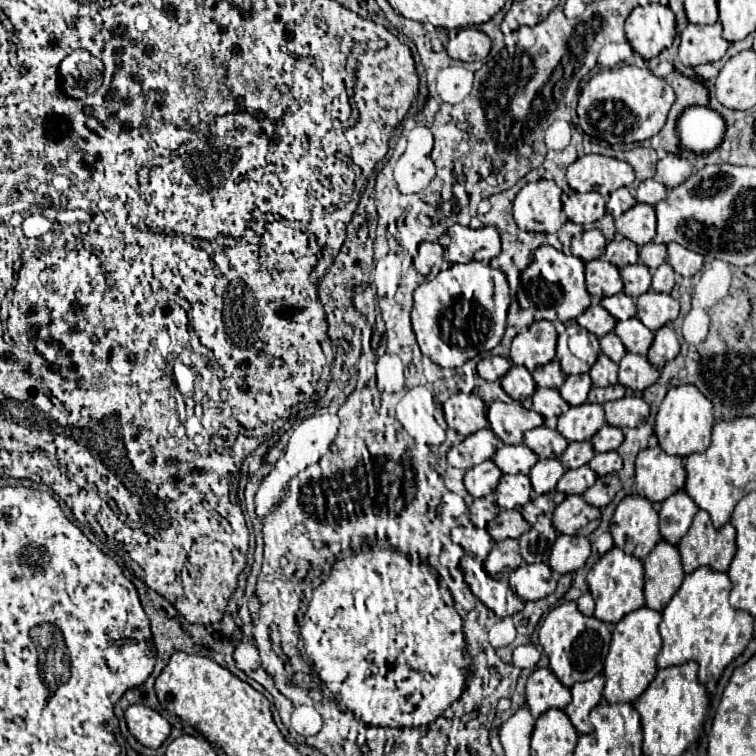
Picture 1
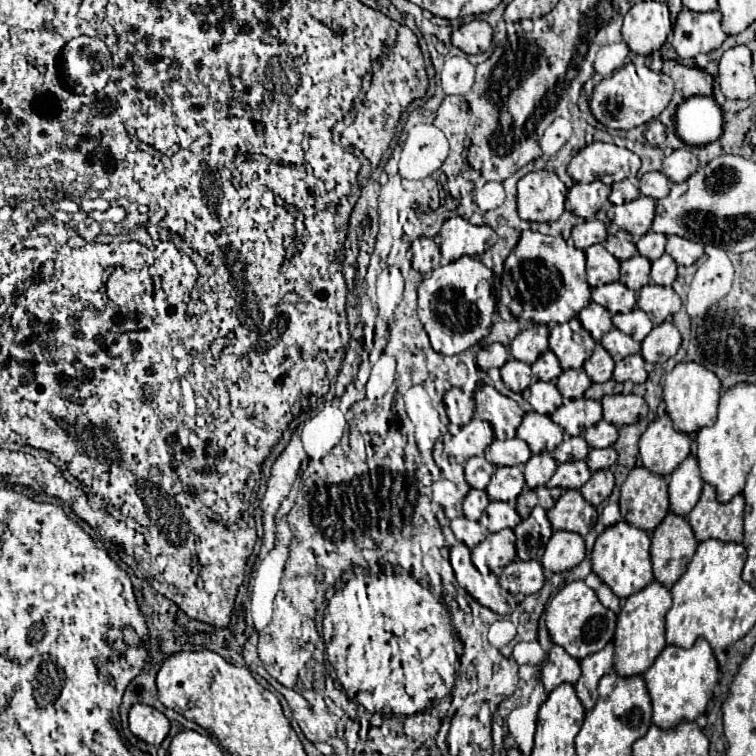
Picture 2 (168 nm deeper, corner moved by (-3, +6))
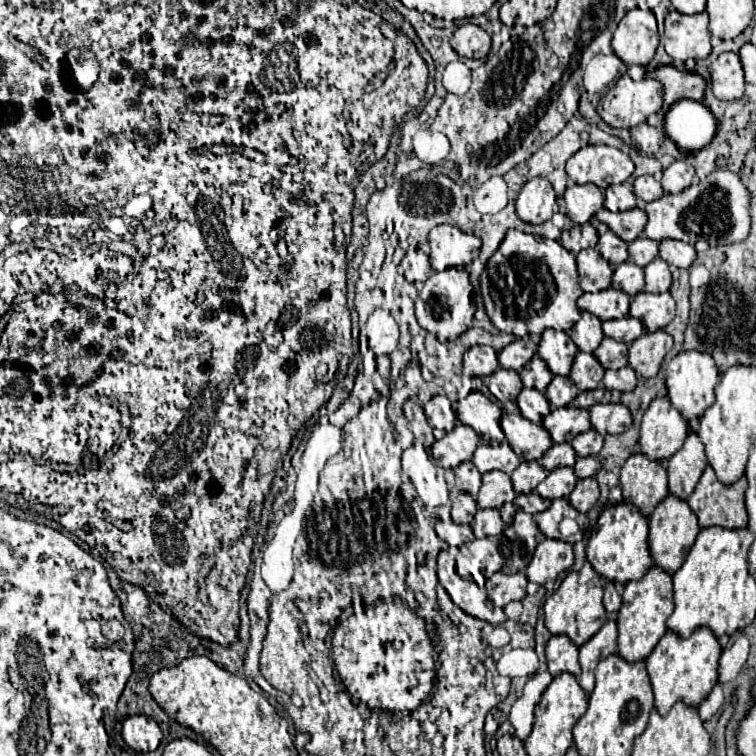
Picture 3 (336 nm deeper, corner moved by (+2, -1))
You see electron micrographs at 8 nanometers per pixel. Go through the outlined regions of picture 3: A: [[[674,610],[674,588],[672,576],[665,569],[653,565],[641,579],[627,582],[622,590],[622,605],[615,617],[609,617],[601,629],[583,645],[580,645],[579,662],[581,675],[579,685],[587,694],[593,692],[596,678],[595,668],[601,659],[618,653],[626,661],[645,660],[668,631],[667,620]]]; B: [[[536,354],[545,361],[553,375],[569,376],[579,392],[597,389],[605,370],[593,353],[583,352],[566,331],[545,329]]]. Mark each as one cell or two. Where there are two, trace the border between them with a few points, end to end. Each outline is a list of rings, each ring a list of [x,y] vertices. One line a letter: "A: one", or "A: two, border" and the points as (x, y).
A: two, border (615, 617), (617, 626), (616, 651)
B: two, border (579, 350), (574, 356), (568, 375)

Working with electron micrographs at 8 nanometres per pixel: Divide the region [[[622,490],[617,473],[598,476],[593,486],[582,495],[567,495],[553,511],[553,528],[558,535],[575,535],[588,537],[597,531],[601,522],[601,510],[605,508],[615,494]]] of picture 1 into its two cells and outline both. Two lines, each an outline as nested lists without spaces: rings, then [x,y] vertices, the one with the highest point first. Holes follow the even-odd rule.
[[[611,472],[607,476],[598,476],[595,484],[587,488],[582,496],[587,504],[603,510],[620,490],[622,490],[622,484],[619,476]]]
[[[567,495],[553,511],[553,528],[558,535],[588,537],[597,531],[601,522],[601,510],[585,502],[582,495]]]

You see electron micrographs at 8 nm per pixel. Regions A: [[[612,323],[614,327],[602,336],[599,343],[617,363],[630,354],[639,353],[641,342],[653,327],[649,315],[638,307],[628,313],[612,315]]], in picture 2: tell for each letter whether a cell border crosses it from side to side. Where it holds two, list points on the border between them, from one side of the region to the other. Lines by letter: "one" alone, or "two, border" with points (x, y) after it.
A: two, border (614, 327), (627, 333), (640, 343)

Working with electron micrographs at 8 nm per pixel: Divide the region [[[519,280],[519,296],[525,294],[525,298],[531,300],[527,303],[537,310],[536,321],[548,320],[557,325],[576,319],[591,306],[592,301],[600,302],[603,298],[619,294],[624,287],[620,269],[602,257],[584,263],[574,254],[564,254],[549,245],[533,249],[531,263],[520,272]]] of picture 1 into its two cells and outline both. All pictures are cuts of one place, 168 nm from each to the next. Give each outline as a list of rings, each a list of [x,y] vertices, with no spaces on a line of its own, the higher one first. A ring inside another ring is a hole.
[[[538,246],[533,249],[531,263],[520,272],[519,296],[525,294],[527,302],[535,307],[536,321],[548,320],[561,325],[576,319],[583,314],[592,303],[592,297],[587,292],[584,261],[574,254],[564,254],[552,246]]]
[[[602,257],[584,263],[584,275],[592,301],[600,302],[601,299],[619,294],[623,290],[620,269]]]

